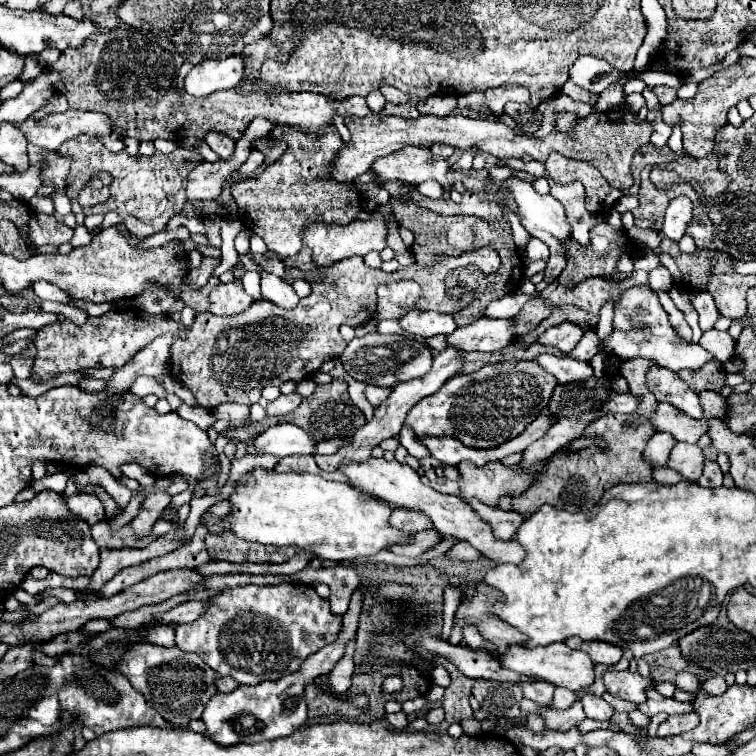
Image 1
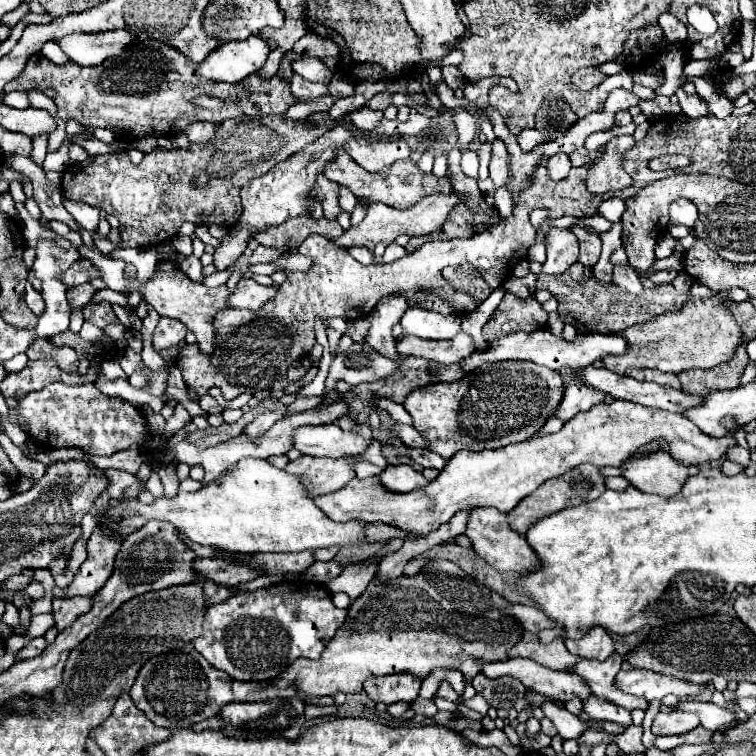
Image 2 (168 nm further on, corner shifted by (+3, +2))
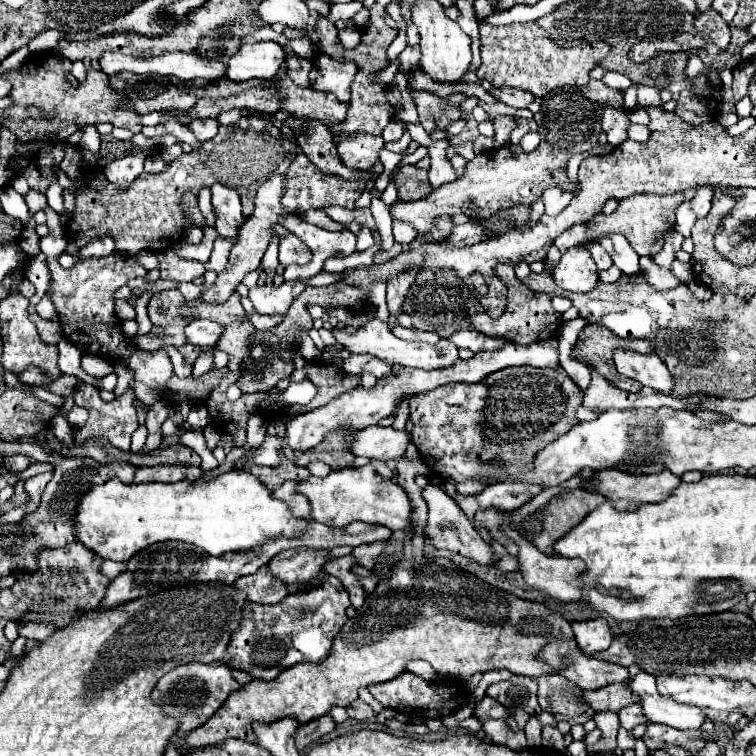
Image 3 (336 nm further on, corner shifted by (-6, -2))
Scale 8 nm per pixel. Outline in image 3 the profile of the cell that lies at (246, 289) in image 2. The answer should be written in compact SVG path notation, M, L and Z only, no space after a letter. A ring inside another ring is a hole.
M284 281L280 287L254 287L250 289L248 297L254 305L254 309L262 315L276 315L276 313L286 313L292 301L306 289L304 283L300 281Z

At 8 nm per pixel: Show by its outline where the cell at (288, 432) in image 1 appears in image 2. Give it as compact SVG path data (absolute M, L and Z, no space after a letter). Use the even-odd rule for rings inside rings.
M339 425L297 427L293 431L293 447L309 457L343 457L345 453L365 453L369 445L361 441L353 431L343 433Z

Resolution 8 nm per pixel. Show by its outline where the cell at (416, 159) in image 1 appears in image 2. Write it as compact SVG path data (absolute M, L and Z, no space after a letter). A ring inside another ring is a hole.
M349 141L345 151L369 173L379 173L385 167L391 167L397 159L409 159L409 145L405 141Z

